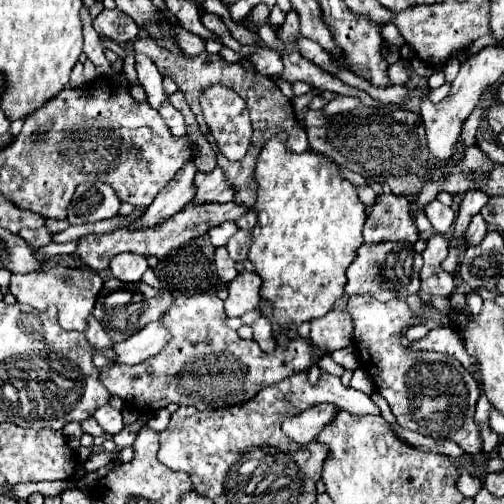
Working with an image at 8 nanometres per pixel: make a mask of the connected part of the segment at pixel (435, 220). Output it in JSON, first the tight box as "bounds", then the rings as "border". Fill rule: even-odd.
{"bounds":[424,200,454,234],"border":[[[438,200],[430,202],[428,206],[424,206],[424,214],[430,220],[432,228],[436,228],[442,234],[446,234],[450,230],[450,226],[454,224],[454,212],[452,212],[452,208],[440,204]]]}

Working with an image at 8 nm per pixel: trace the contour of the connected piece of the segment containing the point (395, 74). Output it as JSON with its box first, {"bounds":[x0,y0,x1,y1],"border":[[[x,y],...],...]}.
{"bounds":[388,60,410,84],"border":[[[404,60],[394,62],[394,64],[390,66],[388,74],[390,74],[390,80],[392,80],[394,84],[406,84],[406,82],[410,80],[410,70],[406,68],[406,62],[404,62]]]}

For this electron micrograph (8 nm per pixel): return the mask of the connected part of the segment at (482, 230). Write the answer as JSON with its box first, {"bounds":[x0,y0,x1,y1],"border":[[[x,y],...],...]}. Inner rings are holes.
{"bounds":[462,214,488,248],"border":[[[476,214],[476,216],[472,218],[468,230],[464,232],[464,238],[462,238],[462,240],[464,240],[464,246],[468,248],[468,246],[476,246],[476,244],[480,244],[482,238],[486,236],[486,232],[488,232],[488,226],[484,224],[484,218],[482,218],[480,214]]]}

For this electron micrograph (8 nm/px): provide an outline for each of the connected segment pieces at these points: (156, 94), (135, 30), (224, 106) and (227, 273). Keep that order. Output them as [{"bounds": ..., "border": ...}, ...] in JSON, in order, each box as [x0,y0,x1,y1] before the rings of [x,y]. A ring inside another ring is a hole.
[{"bounds":[136,54,166,108],"border":[[[136,54],[136,72],[138,72],[138,82],[144,86],[144,90],[148,94],[150,106],[160,108],[160,104],[166,100],[166,96],[162,90],[162,74],[158,72],[156,64],[144,54]]]},{"bounds":[94,8,140,44],"border":[[[118,8],[102,10],[94,18],[94,30],[98,32],[98,36],[110,38],[120,44],[130,42],[140,34],[140,28],[136,26],[136,22],[130,16],[126,16],[124,12],[120,12]]]},{"bounds":[200,86,252,162],"border":[[[210,86],[208,90],[200,94],[200,106],[202,106],[204,122],[210,128],[212,136],[216,138],[216,146],[220,148],[220,152],[230,162],[242,160],[250,146],[250,136],[252,136],[252,124],[246,110],[246,102],[234,90],[228,90],[226,86]]]},{"bounds":[214,248,238,282],"border":[[[216,248],[214,252],[214,264],[216,264],[216,272],[218,276],[224,280],[224,282],[232,282],[238,274],[236,266],[234,266],[234,260],[228,256],[226,248]]]}]

